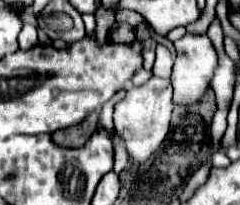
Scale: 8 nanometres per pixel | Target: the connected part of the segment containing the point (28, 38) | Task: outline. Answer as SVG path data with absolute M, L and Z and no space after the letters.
M30 23L24 25L24 29L20 31L20 37L18 37L18 45L20 45L22 51L32 49L34 45L38 45L38 33L36 33L34 25L30 25Z

